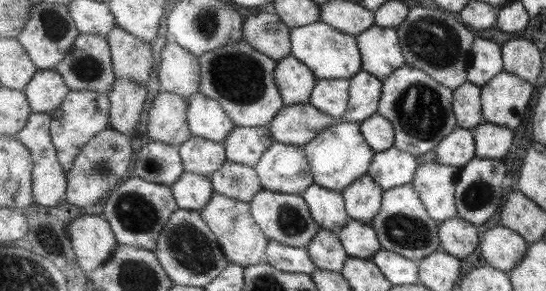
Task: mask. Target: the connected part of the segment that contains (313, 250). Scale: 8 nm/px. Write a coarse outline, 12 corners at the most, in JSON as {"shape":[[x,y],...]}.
{"shape":[[322,228],[308,252],[318,268],[342,272],[349,257],[339,234]]}

